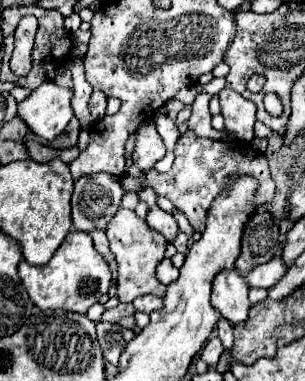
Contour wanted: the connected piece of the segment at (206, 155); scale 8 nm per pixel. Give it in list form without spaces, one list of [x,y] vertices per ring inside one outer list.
[[[187,130],[175,144],[175,162],[173,168],[165,174],[141,174],[137,180],[133,176],[121,178],[123,192],[135,192],[139,194],[143,188],[153,188],[157,196],[169,198],[179,212],[183,212],[189,220],[189,224],[195,228],[195,232],[203,232],[205,228],[205,218],[211,202],[215,196],[221,192],[221,188],[227,184],[229,174],[253,174],[259,180],[259,190],[257,190],[257,204],[267,204],[271,202],[275,194],[275,182],[269,174],[269,164],[267,158],[253,146],[241,140],[211,140],[211,138],[199,138],[193,134],[193,130]]]

